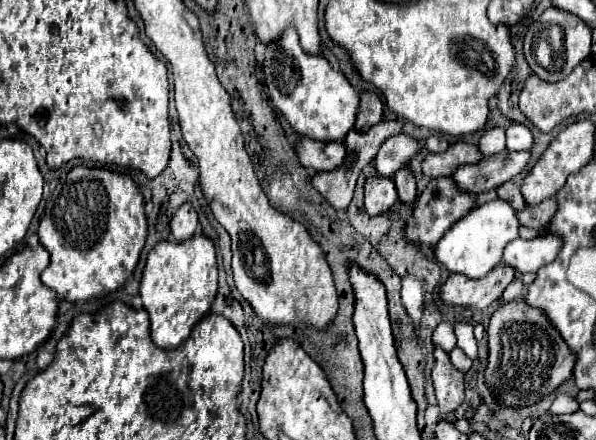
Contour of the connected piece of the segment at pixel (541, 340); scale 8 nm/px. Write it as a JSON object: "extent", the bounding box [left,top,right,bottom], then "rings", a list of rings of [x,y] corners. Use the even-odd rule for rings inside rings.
{"extent":[484,299,574,407],"rings":[[[518,299],[496,309],[488,325],[488,361],[484,377],[490,393],[502,407],[528,407],[554,393],[572,377],[574,355],[540,309]]]}

